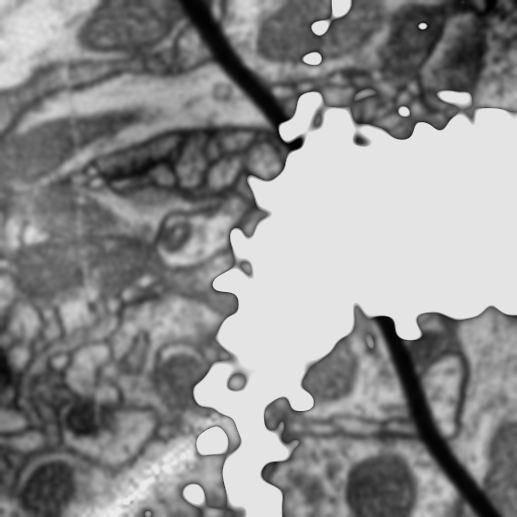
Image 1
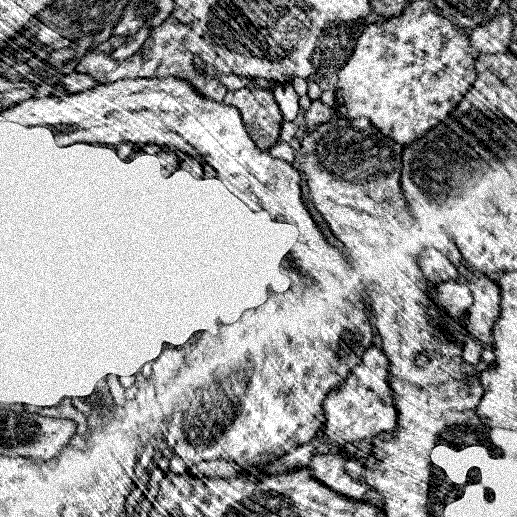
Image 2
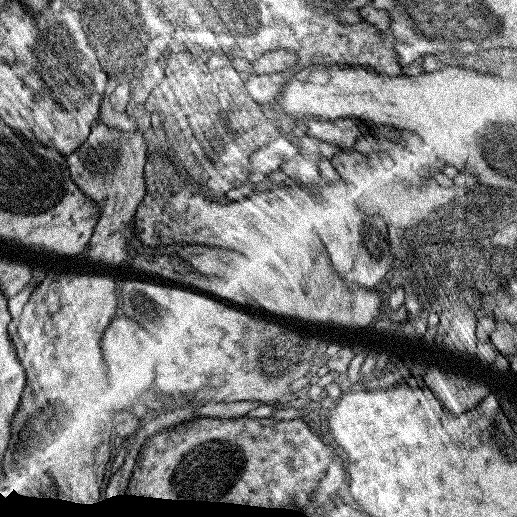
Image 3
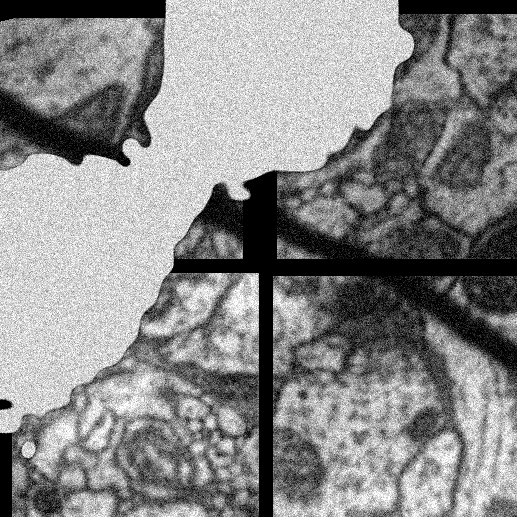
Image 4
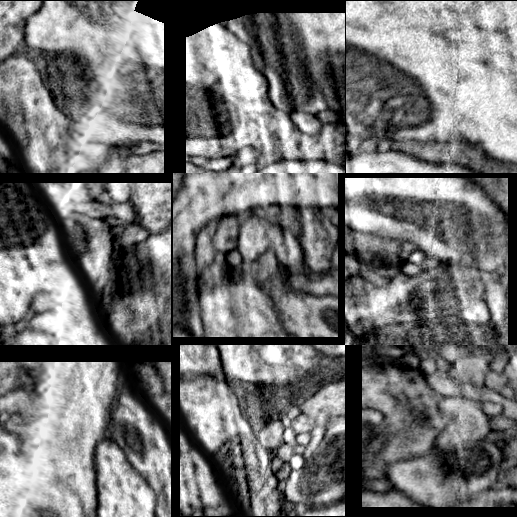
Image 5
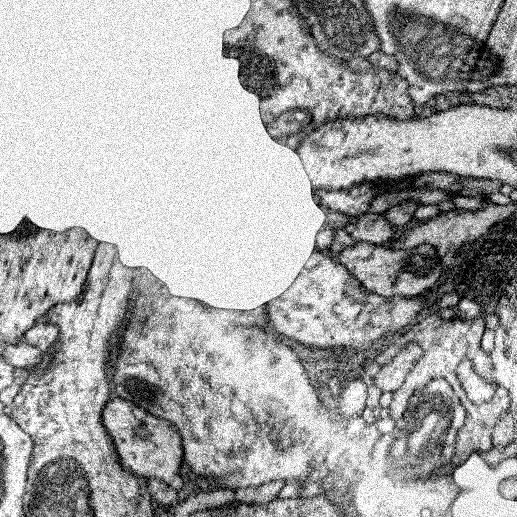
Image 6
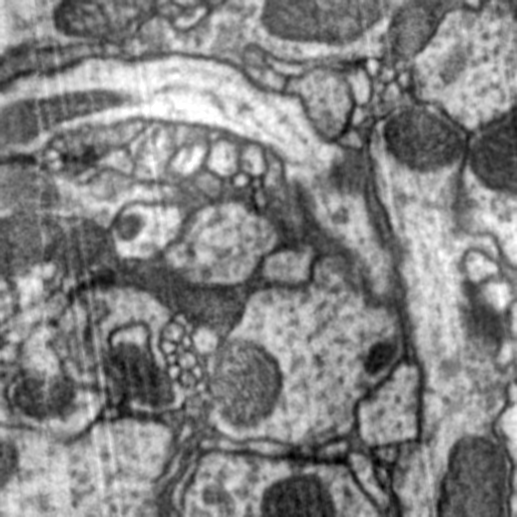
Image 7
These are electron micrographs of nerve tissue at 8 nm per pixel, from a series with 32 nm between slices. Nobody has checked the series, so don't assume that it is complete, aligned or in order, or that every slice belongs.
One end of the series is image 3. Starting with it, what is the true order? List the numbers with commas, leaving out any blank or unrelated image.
3, 6, 4, 1, 5, 7, 2

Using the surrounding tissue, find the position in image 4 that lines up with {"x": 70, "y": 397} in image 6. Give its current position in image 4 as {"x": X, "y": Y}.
{"x": 493, "y": 420}

